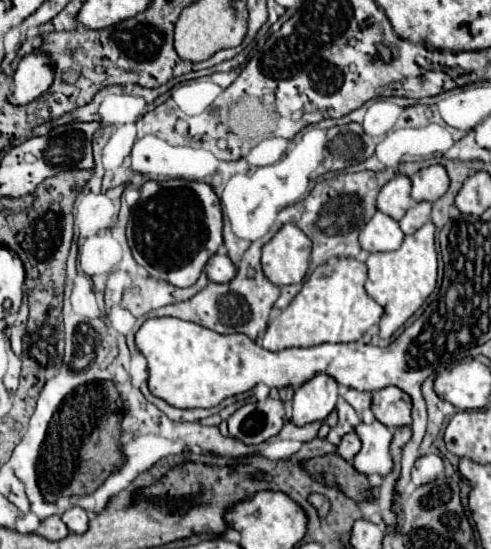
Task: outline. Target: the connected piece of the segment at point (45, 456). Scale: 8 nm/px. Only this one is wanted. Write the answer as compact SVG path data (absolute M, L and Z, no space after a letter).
M95 381L77 387L57 409L37 461L37 483L47 503L59 497L93 493L121 461L119 435L123 403L111 381Z

